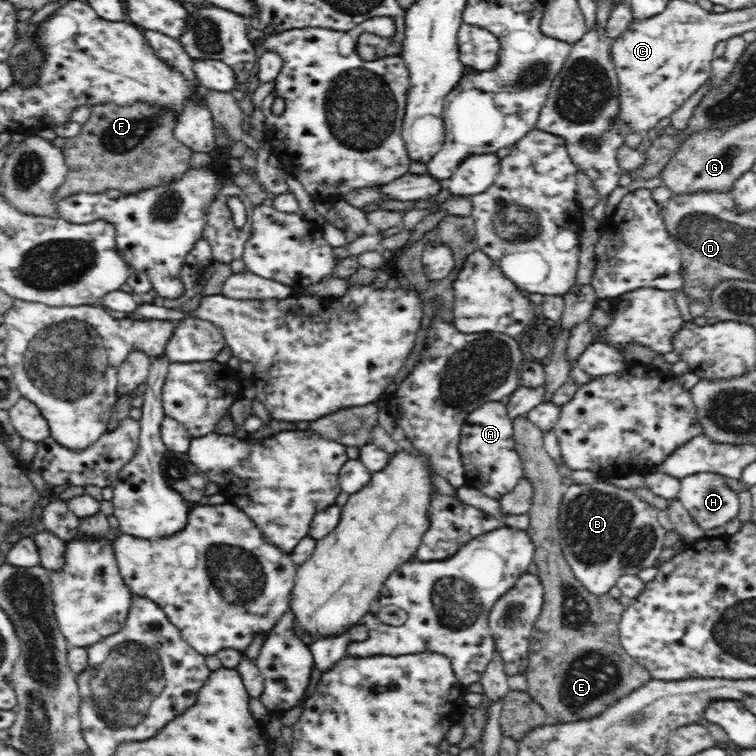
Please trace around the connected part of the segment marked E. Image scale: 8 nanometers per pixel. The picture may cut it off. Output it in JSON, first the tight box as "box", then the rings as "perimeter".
{"box":[513,416,651,724],"perimeter":[[[525,416],[513,420],[515,449],[523,462],[523,476],[532,483],[532,504],[528,516],[530,526],[527,534],[535,547],[534,563],[539,569],[541,584],[544,590],[544,605],[541,614],[534,623],[531,632],[527,670],[528,692],[533,699],[543,706],[547,714],[548,724],[562,724],[589,719],[600,714],[620,698],[630,694],[638,687],[644,686],[651,680],[650,672],[638,664],[621,645],[618,637],[617,624],[625,608],[618,599],[608,593],[598,596],[588,593],[582,583],[574,577],[571,567],[566,563],[559,544],[559,508],[567,490],[558,473],[557,464],[546,453],[542,442],[543,431],[532,424]]]}

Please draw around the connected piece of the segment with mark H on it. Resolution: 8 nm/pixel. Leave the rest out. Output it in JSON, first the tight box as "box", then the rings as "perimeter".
{"box":[678,473,739,531],"perimeter":[[[720,473],[681,478],[678,499],[704,531],[724,526],[739,513],[738,493],[728,487]]]}

